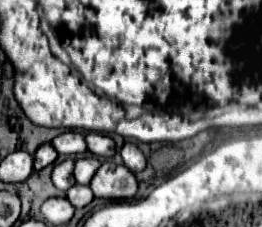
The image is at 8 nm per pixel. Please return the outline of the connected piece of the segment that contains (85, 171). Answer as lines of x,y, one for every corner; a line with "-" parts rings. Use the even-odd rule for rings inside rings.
82,157
76,161
76,169
74,169
74,177
78,183
82,185
88,185
90,179
94,177
94,173
98,171
100,167
100,161
96,157

